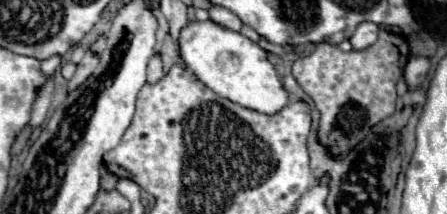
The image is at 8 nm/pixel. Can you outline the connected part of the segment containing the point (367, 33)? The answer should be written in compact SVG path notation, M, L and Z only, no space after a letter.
M360 23L356 27L356 33L350 37L352 49L362 51L362 49L370 47L378 39L378 31L380 31L380 27L376 23Z

